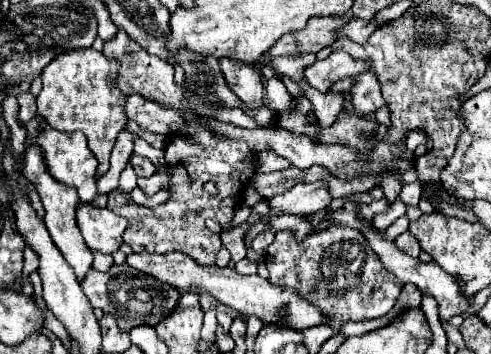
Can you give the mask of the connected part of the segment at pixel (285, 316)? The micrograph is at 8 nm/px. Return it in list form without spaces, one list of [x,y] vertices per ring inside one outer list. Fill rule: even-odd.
[[[147,251],[131,253],[131,255],[127,255],[127,265],[131,265],[133,269],[139,269],[143,273],[149,273],[159,281],[171,283],[181,293],[207,291],[217,301],[221,301],[223,305],[235,309],[243,317],[255,315],[265,325],[281,323],[281,325],[287,325],[291,329],[303,331],[303,329],[327,323],[327,315],[317,305],[309,305],[309,301],[303,301],[303,297],[299,297],[299,293],[295,293],[295,289],[291,289],[291,287],[275,287],[275,285],[271,285],[267,279],[263,279],[259,275],[241,275],[231,267],[223,267],[223,269],[217,267],[217,265],[201,267],[191,257],[187,257],[183,253],[177,253],[177,251],[165,253],[165,255],[147,253]],[[281,309],[285,309],[285,311],[281,313]]]

